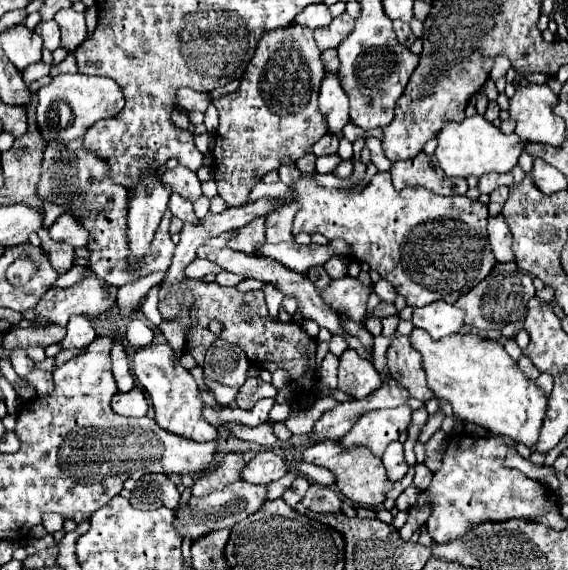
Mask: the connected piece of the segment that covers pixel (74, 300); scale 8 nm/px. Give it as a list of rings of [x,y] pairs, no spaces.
[[[96,275],[72,287],[52,287],[36,305],[36,317],[46,317],[56,325],[66,325],[72,315],[100,317],[116,305],[118,287],[104,283]]]

